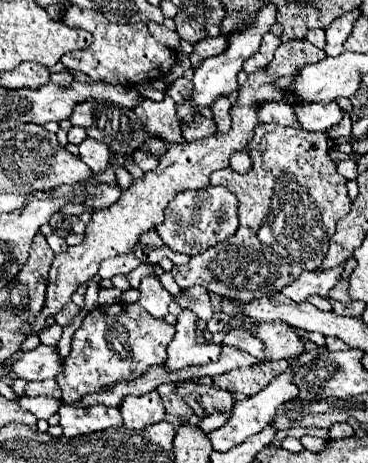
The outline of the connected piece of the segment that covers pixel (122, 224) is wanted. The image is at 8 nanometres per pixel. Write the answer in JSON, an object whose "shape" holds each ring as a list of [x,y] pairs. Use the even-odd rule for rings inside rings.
{"shape":[[[297,39],[297,41],[291,41],[291,43],[279,45],[273,61],[267,67],[251,73],[247,83],[243,87],[239,87],[237,101],[231,109],[231,117],[233,117],[231,131],[217,133],[215,137],[207,137],[207,139],[201,139],[201,141],[195,141],[195,143],[185,141],[185,143],[171,145],[169,153],[165,153],[165,157],[159,157],[159,165],[153,171],[147,171],[141,179],[135,179],[131,183],[131,187],[121,193],[121,197],[115,205],[111,205],[105,211],[95,211],[91,215],[93,217],[91,223],[85,229],[85,241],[81,245],[69,247],[67,251],[55,255],[53,265],[49,269],[45,309],[41,311],[41,317],[37,317],[37,321],[33,321],[29,333],[39,333],[45,327],[45,319],[49,315],[57,315],[65,307],[65,303],[75,293],[77,285],[89,281],[97,273],[99,263],[103,259],[131,253],[135,243],[137,243],[137,237],[141,233],[149,231],[149,229],[155,229],[163,221],[163,211],[169,205],[169,201],[173,201],[173,197],[177,193],[181,193],[185,189],[193,189],[193,191],[205,189],[209,185],[207,177],[217,169],[227,169],[229,167],[229,157],[235,151],[247,151],[247,145],[255,137],[255,127],[259,125],[259,109],[261,109],[263,103],[269,103],[269,101],[285,101],[289,105],[299,105],[301,103],[301,97],[295,97],[293,93],[287,93],[285,89],[279,89],[275,85],[275,79],[285,77],[285,75],[293,75],[303,65],[317,63],[325,57],[327,57],[325,51],[317,49],[307,39]]]}

